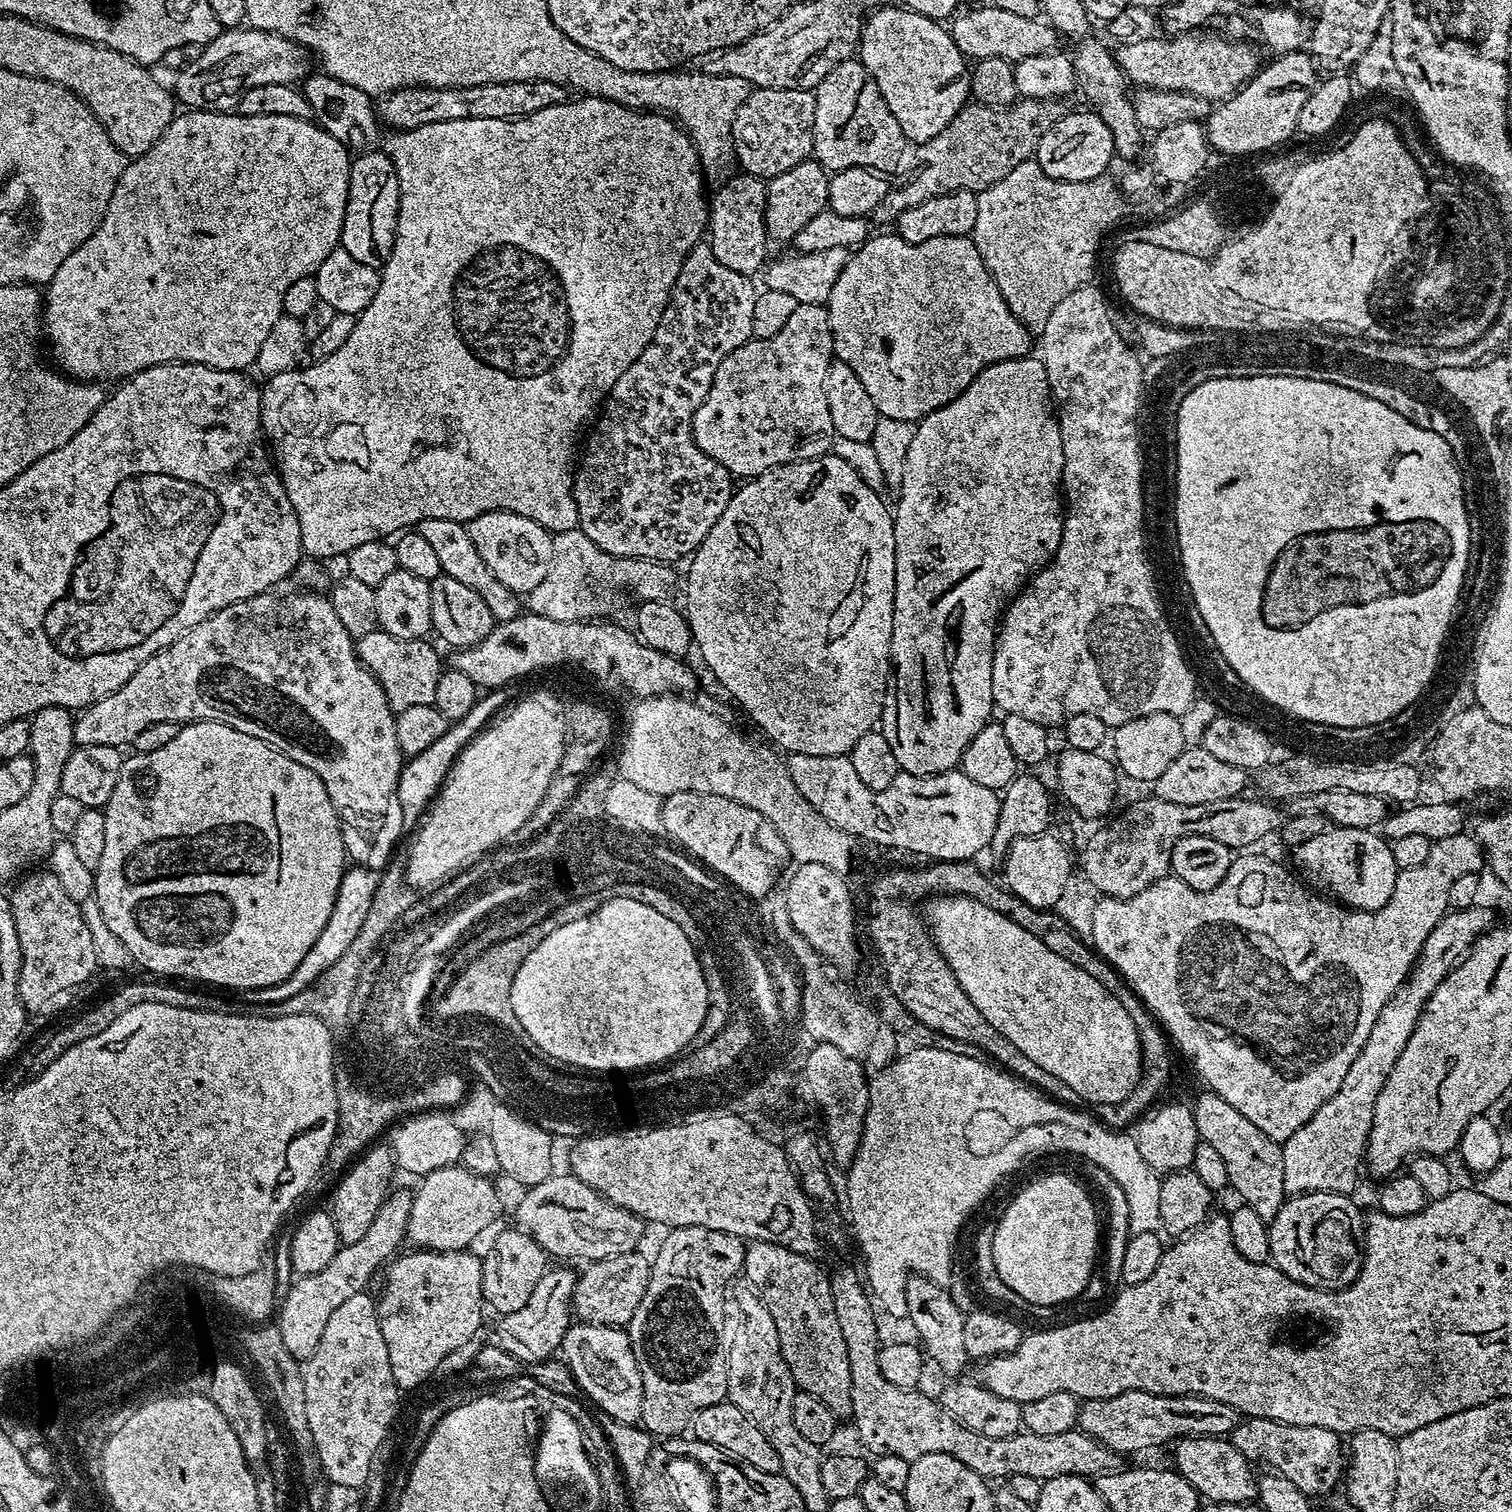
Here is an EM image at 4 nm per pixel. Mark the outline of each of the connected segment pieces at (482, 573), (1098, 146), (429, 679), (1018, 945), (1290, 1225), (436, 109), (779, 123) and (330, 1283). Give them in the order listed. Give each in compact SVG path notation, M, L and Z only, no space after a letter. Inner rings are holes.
M430 518L429 520L423 520L418 525L418 531L422 538L426 538L430 550L434 550L441 573L462 582L462 586L470 586L474 589L482 598L482 602L486 602L486 606L490 606L493 621L509 620L521 615L521 597L517 593L510 591L506 586L502 586L502 582L498 582L489 574L482 562L482 558L478 558L478 554L474 550L474 544L470 542L465 525L461 521Z
M1065 111L1064 117L1050 126L1046 134L1042 134L1042 142L1038 142L1038 150L1034 159L1052 179L1066 182L1086 182L1087 179L1098 178L1109 171L1112 160L1116 156L1114 138L1102 118L1094 111Z
M379 630L355 641L356 654L361 664L380 683L388 699L388 705L393 710L406 706L426 706L434 702L434 689L438 687L438 678L442 671L442 656L440 660L435 646L428 643L427 639L394 638Z
M940 894L928 903L930 904L924 916L927 927L930 929L931 937L936 943L937 950L941 952L942 958L947 960L950 970L958 980L958 985L966 992L967 998L974 1002L974 1006L982 1012L987 1022L990 1022L990 1025L998 1030L998 1034L1002 1034L1009 1039L1014 1046L1022 1050L1026 1057L1030 1058L1030 1061L1036 1063L1042 1070L1046 1070L1049 1074L1054 1074L1059 1081L1066 1082L1066 1085L1070 1086L1071 1090L1080 1095L1080 1099L1085 1105L1088 1103L1089 1106L1095 1106L1109 1102L1117 1104L1133 1092L1140 1080L1143 1066L1140 1035L1134 1026L1134 1018L1130 1018L1126 1007L1122 1006L1118 998L1098 978L1090 978L1090 974L1086 974L1086 970L1082 970L1082 966L1074 966L1074 962L1066 962L1066 958L1060 957L1059 954L1054 954L1054 950L1049 950L1039 935L1028 933L1022 926L1016 925L1011 918L1001 913L996 913L987 906L982 906L982 903L971 900L970 897Z
M1333 1190L1302 1192L1285 1199L1268 1226L1270 1260L1282 1274L1294 1282L1325 1288L1327 1292L1350 1286L1360 1277L1364 1265L1366 1216L1348 1196L1351 1195Z
M486 82L482 86L461 88L399 88L379 97L380 120L392 130L417 128L430 122L450 122L462 118L498 118L517 120L534 110L544 110L565 99L565 89L554 82Z
M758 88L748 96L732 116L730 125L730 152L740 163L739 171L749 176L771 178L798 166L812 155L812 115L814 114L813 93L802 90L774 90Z
M410 1190L389 1191L361 1241L341 1245L325 1269L318 1271L317 1274L294 1280L295 1283L287 1292L284 1302L282 1298L276 1314L276 1319L278 1318L276 1327L284 1339L284 1348L293 1359L300 1362L307 1360L318 1346L318 1341L322 1338L334 1310L352 1298L355 1293L363 1291L380 1264L385 1265L399 1251L398 1246L403 1245L407 1237L412 1197L413 1193Z

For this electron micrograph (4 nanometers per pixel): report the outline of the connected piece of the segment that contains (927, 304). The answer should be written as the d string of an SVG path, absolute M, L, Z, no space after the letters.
M895 234L875 236L865 240L849 255L844 269L838 274L834 284L830 286L826 307L828 325L832 331L832 351L835 359L846 362L846 366L850 366L850 370L854 370L854 374L858 374L858 382L862 382L866 394L870 394L870 399L874 401L876 411L881 416L895 420L919 422L934 410L946 406L954 398L958 398L958 394L962 394L962 390L966 390L966 386L970 386L970 382L981 372L985 364L1013 360L1019 356L1029 355L1033 351L1033 333L1029 332L1028 327L1006 306L998 286L993 283L992 275L986 270L986 266L969 237L943 236L942 238L930 238L930 242L911 244Z

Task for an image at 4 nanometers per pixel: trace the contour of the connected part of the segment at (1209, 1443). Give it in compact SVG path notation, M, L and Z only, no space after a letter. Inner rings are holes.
M1185 1436L1184 1439L1175 1441L1175 1448L1175 1471L1186 1478L1186 1482L1190 1482L1205 1501L1214 1504L1251 1504L1256 1500L1257 1473L1252 1473L1253 1465L1233 1446L1231 1439L1223 1436Z

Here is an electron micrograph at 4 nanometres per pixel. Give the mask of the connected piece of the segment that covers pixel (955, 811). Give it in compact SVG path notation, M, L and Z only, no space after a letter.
M798 754L786 756L788 773L798 786L798 794L838 830L855 836L857 841L869 840L880 848L897 848L928 856L929 861L972 860L987 849L998 826L1001 793L966 778L959 770L938 774L898 773L886 790L870 790L854 771L851 755L823 756Z

